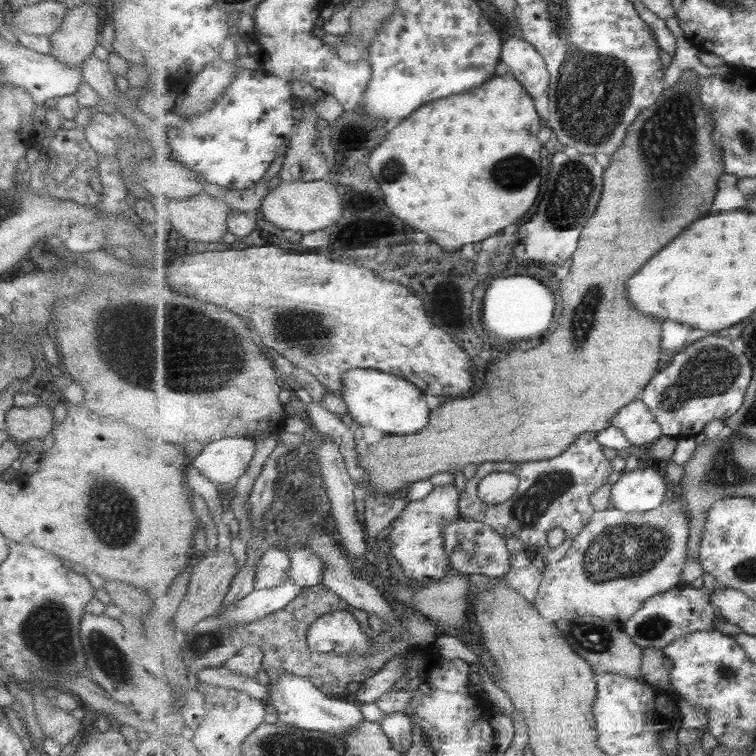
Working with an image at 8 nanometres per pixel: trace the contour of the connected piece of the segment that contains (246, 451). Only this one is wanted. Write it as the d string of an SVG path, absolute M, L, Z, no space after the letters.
M229 437L204 446L193 466L218 484L237 482L249 468L256 453L256 441Z

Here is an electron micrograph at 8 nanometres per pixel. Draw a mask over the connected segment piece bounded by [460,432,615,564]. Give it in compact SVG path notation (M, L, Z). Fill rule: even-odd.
M583 433L562 455L549 460L525 461L515 464L511 461L489 461L479 464L477 473L466 481L464 489L460 492L460 514L466 519L478 520L491 525L499 534L505 536L515 536L523 542L532 552L537 552L543 556L546 564L561 561L565 558L567 551L574 545L575 539L583 529L591 524L591 519L595 516L595 508L591 506L591 496L597 492L601 486L609 484L611 474L615 472L613 461L608 460L603 452L603 445L598 441L598 433ZM493 472L512 472L520 478L518 493L500 506L487 506L478 495L481 481ZM561 527L566 538L557 548L550 548L547 544L547 532L553 528Z

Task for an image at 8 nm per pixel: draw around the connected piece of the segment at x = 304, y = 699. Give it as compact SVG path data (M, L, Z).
M283 674L277 684L267 684L271 693L270 708L278 716L278 722L285 726L292 726L303 730L315 730L318 732L342 735L351 732L359 723L365 722L363 712L359 710L360 704L348 698L328 697L321 692L313 682L295 674Z

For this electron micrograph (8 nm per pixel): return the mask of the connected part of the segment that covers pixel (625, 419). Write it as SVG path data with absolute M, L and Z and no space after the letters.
M639 398L619 410L612 420L612 426L620 428L632 446L643 446L655 442L664 435L662 426L655 417L643 399Z

